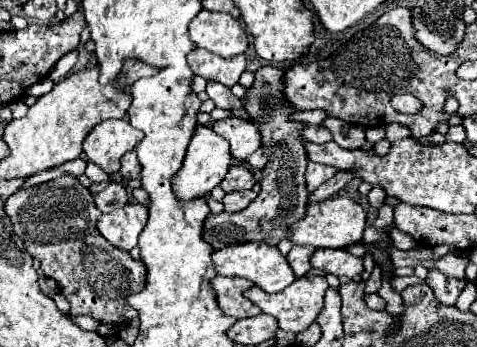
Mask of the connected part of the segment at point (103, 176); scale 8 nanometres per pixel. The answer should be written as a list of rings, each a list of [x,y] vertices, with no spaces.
[[[84,154],[81,156],[87,162],[85,175],[93,182],[100,183],[102,181],[110,181],[109,175],[101,170],[97,165],[93,164]]]

